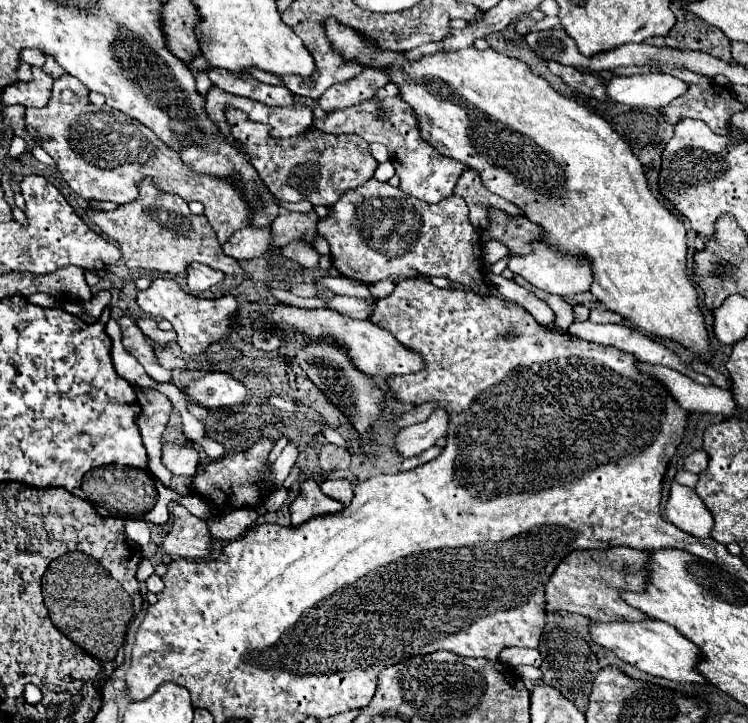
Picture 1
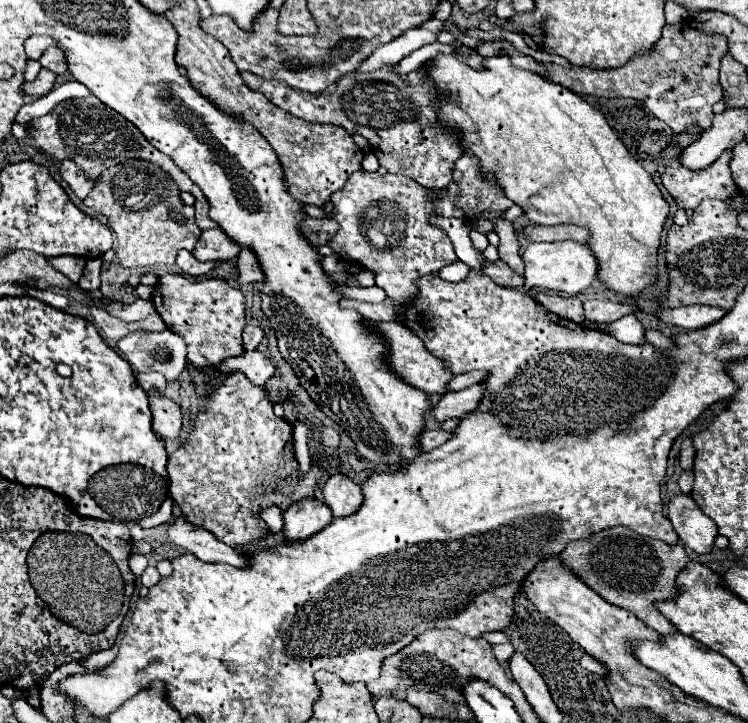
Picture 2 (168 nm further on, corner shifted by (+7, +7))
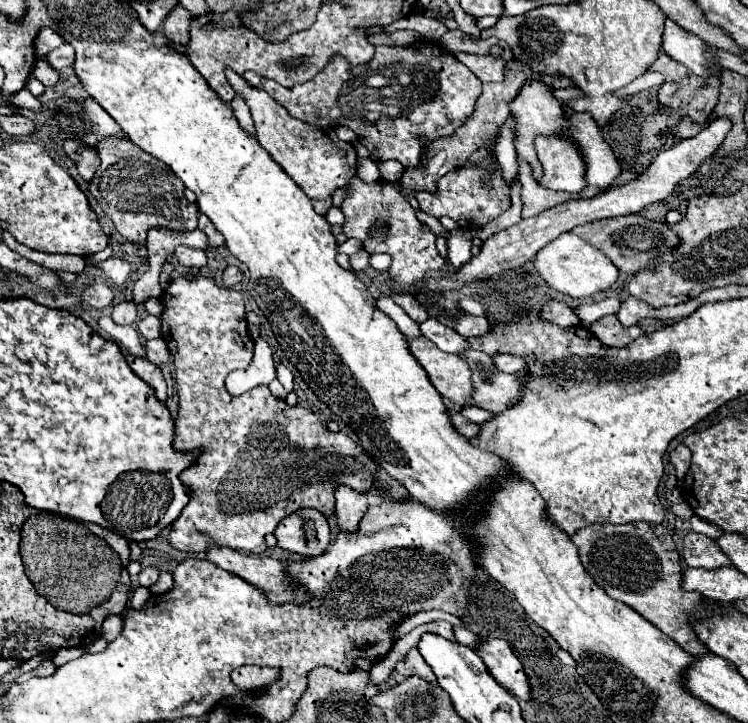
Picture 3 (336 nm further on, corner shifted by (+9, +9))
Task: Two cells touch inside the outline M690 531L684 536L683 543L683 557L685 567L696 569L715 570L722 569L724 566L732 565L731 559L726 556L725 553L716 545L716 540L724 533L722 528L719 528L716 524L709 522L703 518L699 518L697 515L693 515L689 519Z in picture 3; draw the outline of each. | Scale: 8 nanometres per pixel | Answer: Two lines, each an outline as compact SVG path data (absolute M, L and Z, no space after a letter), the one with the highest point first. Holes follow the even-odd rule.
M693 515L691 519L689 519L690 529L694 532L705 534L709 536L709 538L713 538L713 540L717 540L724 533L722 528L719 528L716 524L709 522L703 518L699 518L697 515Z
M692 529L684 536L683 557L685 567L715 570L732 565L731 559L716 545L716 540Z

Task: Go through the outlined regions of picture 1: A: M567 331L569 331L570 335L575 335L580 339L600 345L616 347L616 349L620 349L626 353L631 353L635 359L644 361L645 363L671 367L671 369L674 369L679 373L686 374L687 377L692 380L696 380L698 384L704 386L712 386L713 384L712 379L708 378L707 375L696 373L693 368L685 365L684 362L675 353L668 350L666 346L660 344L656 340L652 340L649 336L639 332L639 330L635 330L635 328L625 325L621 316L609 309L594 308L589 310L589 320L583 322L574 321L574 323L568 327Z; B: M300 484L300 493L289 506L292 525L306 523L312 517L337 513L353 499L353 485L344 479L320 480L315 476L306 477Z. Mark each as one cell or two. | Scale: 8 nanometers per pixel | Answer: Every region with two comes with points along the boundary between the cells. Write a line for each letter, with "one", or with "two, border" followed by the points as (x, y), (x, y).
A: two, border (588, 320), (594, 323), (622, 323)
B: two, border (319, 481), (318, 486), (326, 494), (345, 505)

